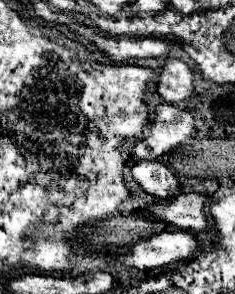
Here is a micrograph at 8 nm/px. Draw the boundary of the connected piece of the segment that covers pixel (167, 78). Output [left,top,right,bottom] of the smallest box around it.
[156,58,194,104]

